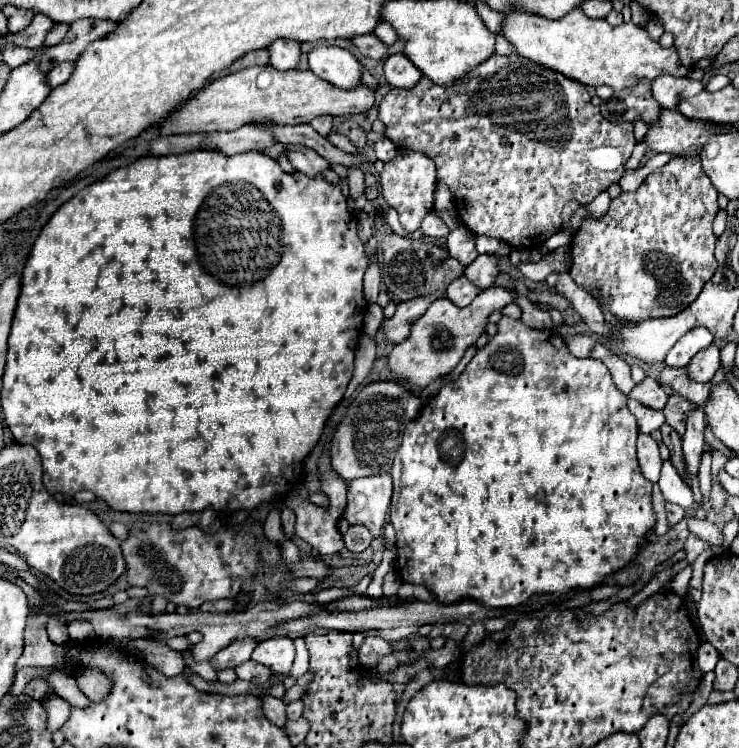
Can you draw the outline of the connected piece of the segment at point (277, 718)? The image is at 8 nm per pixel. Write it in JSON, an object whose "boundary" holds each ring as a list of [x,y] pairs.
{"boundary":[[[264,696],[262,704],[264,704],[264,714],[268,716],[268,720],[272,720],[280,728],[286,728],[286,722],[288,722],[286,704],[274,696]]]}

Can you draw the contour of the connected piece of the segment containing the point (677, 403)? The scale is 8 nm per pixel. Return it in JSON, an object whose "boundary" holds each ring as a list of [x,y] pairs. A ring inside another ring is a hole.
{"boundary":[[[670,396],[668,402],[666,402],[666,408],[664,408],[666,422],[682,436],[684,428],[686,428],[686,418],[694,408],[698,408],[698,406],[688,404],[688,400],[680,400],[678,396]]]}

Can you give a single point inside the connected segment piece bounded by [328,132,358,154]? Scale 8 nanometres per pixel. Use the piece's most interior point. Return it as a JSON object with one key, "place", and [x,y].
{"place":[338,140]}

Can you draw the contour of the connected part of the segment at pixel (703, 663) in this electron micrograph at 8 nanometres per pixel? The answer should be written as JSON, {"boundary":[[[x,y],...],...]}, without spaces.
{"boundary":[[[706,640],[700,644],[698,652],[696,652],[696,660],[702,672],[712,672],[716,662],[720,660],[720,654],[716,652],[716,648],[712,648],[712,644],[708,644]]]}

